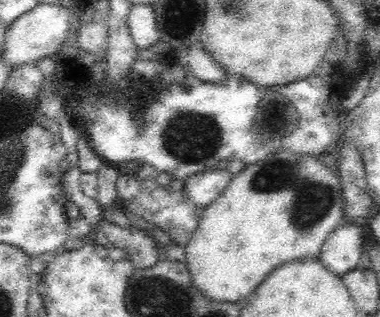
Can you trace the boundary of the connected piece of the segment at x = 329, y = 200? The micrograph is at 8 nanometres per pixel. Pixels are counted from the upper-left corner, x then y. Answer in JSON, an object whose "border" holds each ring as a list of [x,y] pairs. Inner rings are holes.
{"border":[[[277,151],[253,165],[247,165],[241,173],[234,173],[214,203],[205,206],[197,229],[184,247],[185,262],[193,287],[215,301],[245,301],[277,267],[301,259],[319,257],[325,240],[345,223],[344,207],[342,193],[335,189],[333,171],[319,171],[317,157],[292,151]]]}

